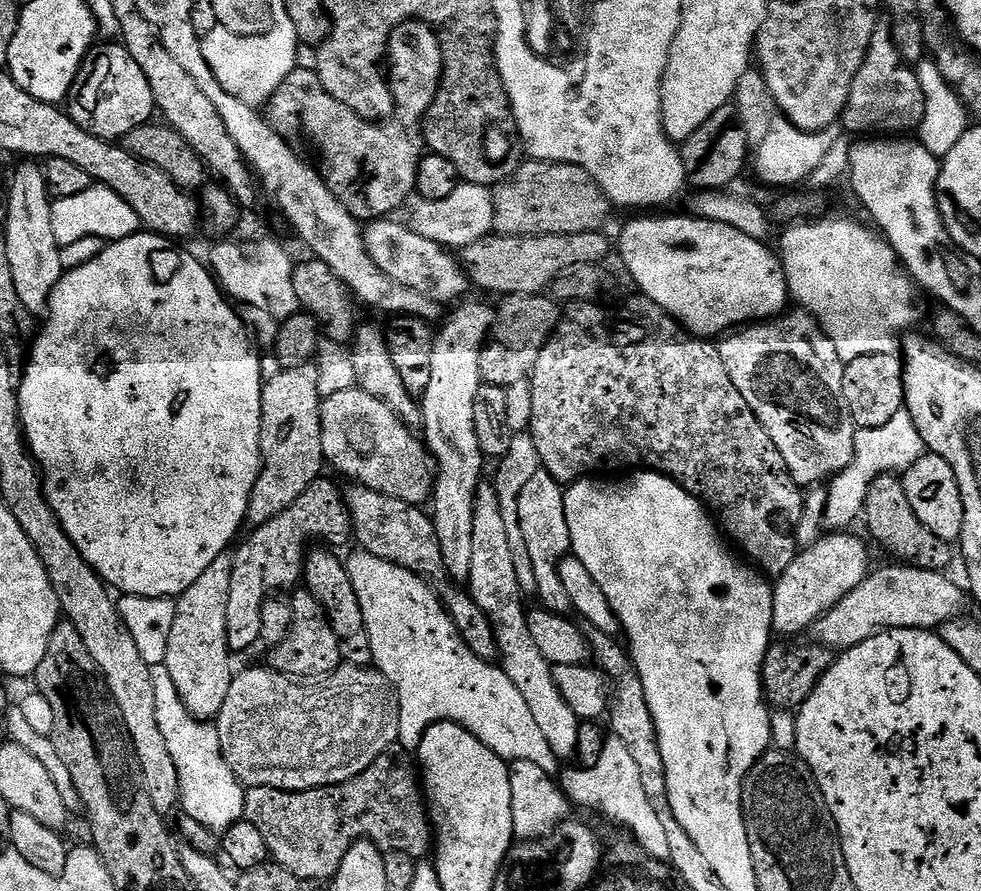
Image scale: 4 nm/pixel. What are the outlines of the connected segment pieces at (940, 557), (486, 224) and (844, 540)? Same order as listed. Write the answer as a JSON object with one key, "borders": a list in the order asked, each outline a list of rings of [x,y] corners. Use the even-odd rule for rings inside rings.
{"borders":[[[[899,475],[880,476],[872,483],[866,494],[862,520],[868,523],[869,534],[905,565],[925,568],[931,572],[944,572],[952,560],[952,552],[954,556],[954,548],[949,541],[938,538],[938,534],[922,526],[918,514],[914,514],[910,508],[910,498],[906,498],[904,482]]],[[[460,183],[447,198],[426,200],[417,203],[412,212],[410,226],[422,238],[430,238],[430,242],[438,242],[448,250],[462,250],[495,229],[494,202],[496,197],[493,189],[487,184]]],[[[824,534],[815,544],[805,547],[786,566],[786,570],[775,581],[772,597],[774,598],[774,618],[772,627],[781,637],[796,638],[799,632],[807,633],[817,620],[824,615],[850,590],[854,590],[864,581],[870,571],[868,548],[856,536],[848,534]]]]}

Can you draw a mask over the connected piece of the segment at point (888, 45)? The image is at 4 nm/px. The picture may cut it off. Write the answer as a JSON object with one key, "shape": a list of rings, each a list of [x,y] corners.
{"shape":[[[877,23],[862,70],[854,74],[854,86],[850,86],[850,98],[842,117],[843,131],[845,133],[861,132],[859,135],[864,138],[900,138],[905,134],[915,133],[919,129],[922,114],[926,114],[926,102],[922,98],[922,86],[916,77],[915,67],[904,63],[898,46],[892,40],[891,23]]]}

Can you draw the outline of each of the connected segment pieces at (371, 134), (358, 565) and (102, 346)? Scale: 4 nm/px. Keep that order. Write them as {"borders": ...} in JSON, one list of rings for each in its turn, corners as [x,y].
{"borders":[[[[408,21],[396,27],[389,36],[386,56],[388,81],[395,107],[390,120],[373,122],[362,119],[358,114],[354,114],[354,110],[332,98],[315,72],[302,67],[297,67],[286,78],[266,105],[266,119],[277,132],[305,132],[314,143],[324,144],[320,150],[328,161],[325,162],[324,168],[322,167],[322,175],[338,202],[347,206],[354,219],[361,222],[391,217],[414,196],[420,159],[426,154],[424,119],[433,106],[434,98],[437,97],[444,73],[444,59],[437,32],[423,21]]],[[[356,550],[352,557],[347,557],[346,567],[350,582],[354,582],[354,594],[358,594],[358,606],[362,606],[362,618],[366,618],[372,664],[376,671],[392,683],[400,703],[398,744],[401,749],[419,749],[430,726],[449,720],[470,730],[503,760],[534,762],[534,766],[542,766],[542,770],[547,772],[557,771],[558,761],[554,750],[550,750],[550,742],[546,742],[538,722],[534,722],[534,714],[530,714],[530,706],[526,706],[521,692],[514,687],[514,682],[510,682],[510,678],[506,678],[503,668],[478,658],[478,654],[470,650],[470,646],[454,626],[452,613],[448,611],[438,592],[428,585],[431,583],[425,577],[363,550]]],[[[141,230],[132,236],[111,241],[98,258],[67,269],[50,294],[43,317],[44,325],[40,333],[38,328],[31,341],[30,355],[22,369],[24,377],[18,380],[20,423],[24,425],[26,443],[40,469],[44,493],[58,522],[66,534],[70,534],[74,546],[78,546],[82,558],[86,558],[88,565],[109,589],[125,596],[142,598],[180,597],[219,555],[233,547],[232,539],[239,534],[240,527],[245,527],[251,492],[259,480],[261,469],[260,399],[265,381],[260,376],[260,356],[246,334],[236,308],[213,273],[204,264],[200,265],[190,253],[172,244],[175,243],[169,237]]]]}

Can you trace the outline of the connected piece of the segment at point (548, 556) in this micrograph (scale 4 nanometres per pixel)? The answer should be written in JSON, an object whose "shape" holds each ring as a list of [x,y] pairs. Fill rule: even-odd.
{"shape":[[[540,471],[522,486],[522,494],[518,498],[518,522],[522,526],[522,538],[526,538],[526,550],[530,550],[530,562],[534,562],[534,582],[536,583],[535,595],[540,596],[539,603],[549,612],[564,614],[572,607],[570,598],[566,598],[566,589],[562,586],[560,563],[572,550],[570,526],[566,526],[566,506],[564,505],[565,489],[550,473]]]}

